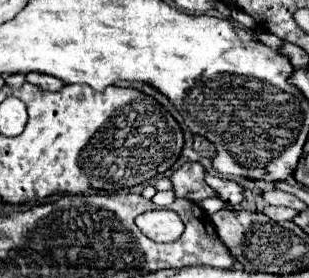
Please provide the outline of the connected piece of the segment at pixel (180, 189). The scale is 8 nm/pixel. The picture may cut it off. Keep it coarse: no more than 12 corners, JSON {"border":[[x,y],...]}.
{"border":[[183,164],[171,176],[173,194],[193,203],[215,196],[205,168]]}

